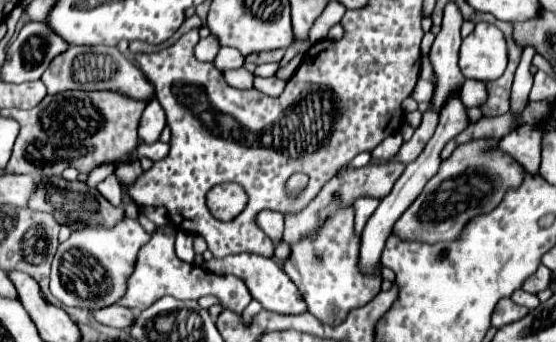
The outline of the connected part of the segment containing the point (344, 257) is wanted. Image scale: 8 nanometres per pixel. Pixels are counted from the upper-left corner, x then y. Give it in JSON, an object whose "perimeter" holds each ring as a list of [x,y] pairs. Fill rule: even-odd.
{"perimeter":[[[354,207],[334,211],[314,235],[304,235],[304,239],[290,245],[290,257],[284,261],[282,269],[302,293],[308,311],[324,325],[340,325],[352,309],[368,305],[380,291],[380,267],[372,275],[362,273],[358,255],[360,237],[354,233]]]}

